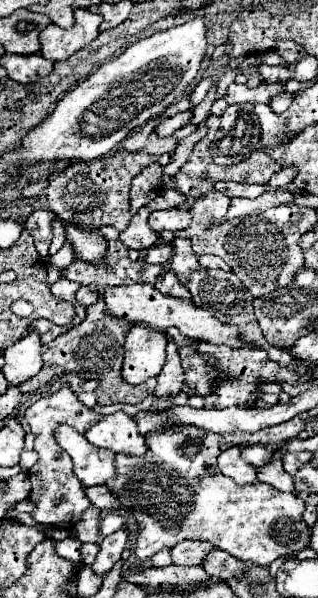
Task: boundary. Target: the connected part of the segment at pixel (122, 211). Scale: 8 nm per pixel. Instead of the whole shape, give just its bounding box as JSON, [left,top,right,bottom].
[45,133,177,231]

